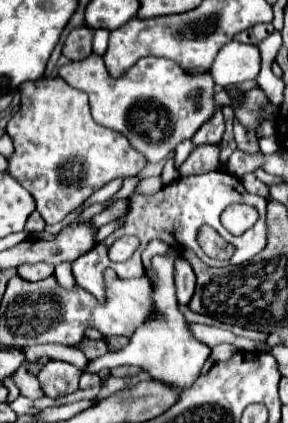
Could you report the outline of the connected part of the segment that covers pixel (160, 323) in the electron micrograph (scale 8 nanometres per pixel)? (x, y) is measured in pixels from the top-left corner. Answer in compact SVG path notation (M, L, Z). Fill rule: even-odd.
M170 250L168 256L154 256L152 258L152 268L158 276L158 288L152 292L158 316L152 318L150 322L142 324L134 336L130 338L130 344L120 350L120 352L108 352L102 358L96 358L86 364L84 372L98 372L102 368L114 368L120 364L132 364L140 366L146 370L154 380L178 388L178 390L188 390L200 376L204 362L210 356L210 348L202 342L198 342L190 332L188 332L188 322L178 310L176 302L176 290L174 290L174 258L178 258L178 251Z

